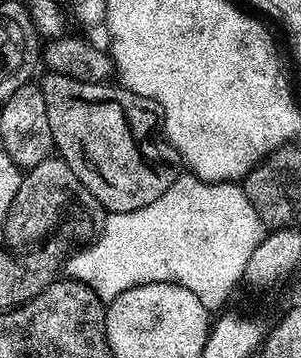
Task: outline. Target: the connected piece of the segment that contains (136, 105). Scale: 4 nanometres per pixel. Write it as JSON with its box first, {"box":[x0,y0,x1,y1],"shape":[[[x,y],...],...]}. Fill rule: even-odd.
{"box":[38,74,178,213],"shape":[[[45,74],[45,79],[38,83],[42,97],[46,103],[46,121],[50,125],[52,147],[57,151],[59,158],[65,159],[74,173],[74,177],[85,185],[85,189],[92,187],[104,199],[105,212],[126,213],[134,209],[142,209],[150,205],[166,189],[172,180],[177,178],[178,171],[172,168],[172,163],[160,152],[159,138],[152,139],[152,130],[157,130],[162,116],[154,101],[136,95],[125,87],[113,85],[108,87],[107,82],[87,83],[71,79],[68,76]]]}

